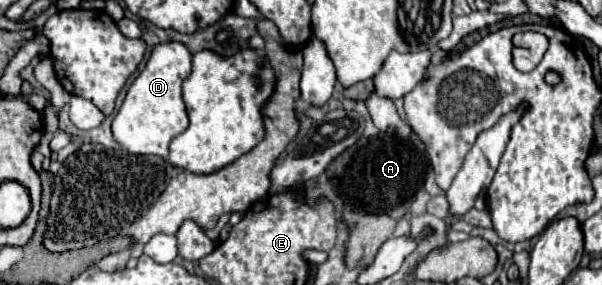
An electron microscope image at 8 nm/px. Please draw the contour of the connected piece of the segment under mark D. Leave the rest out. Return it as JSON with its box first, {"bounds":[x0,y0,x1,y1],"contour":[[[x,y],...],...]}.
{"bounds":[112,41,192,155],"contour":[[[178,41],[158,43],[144,71],[132,81],[120,111],[112,121],[114,139],[132,155],[168,155],[170,141],[188,129],[188,113],[182,99],[182,83],[192,73],[192,53]]]}

